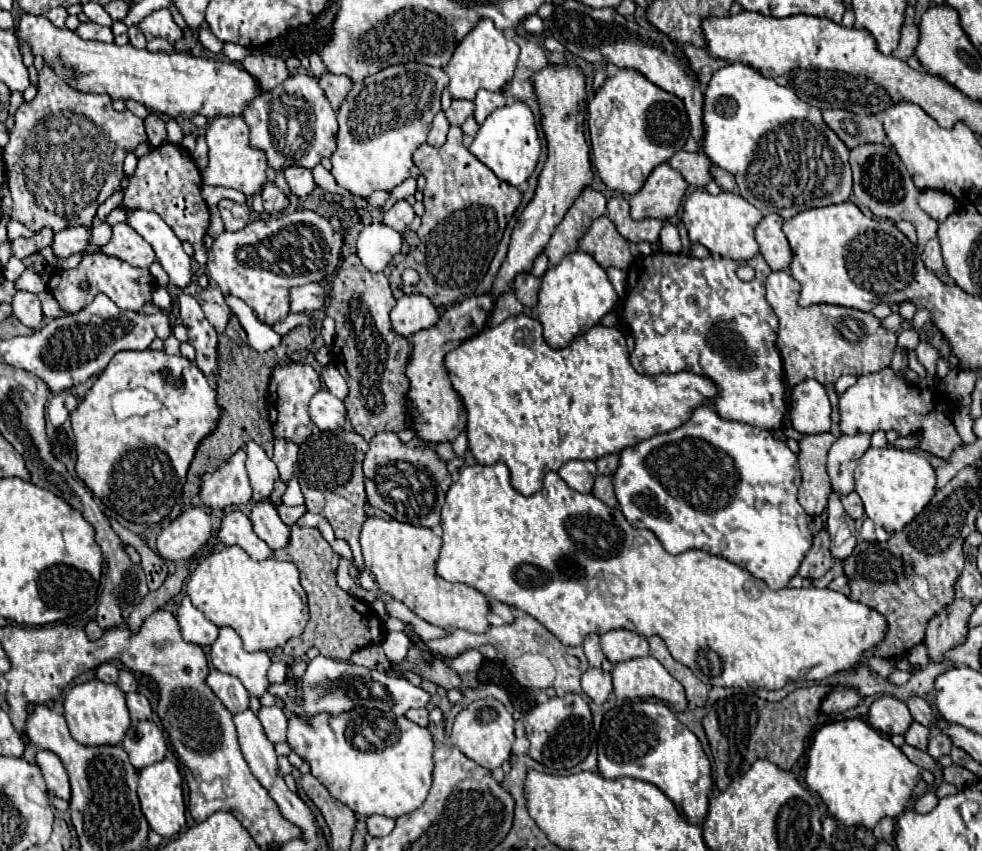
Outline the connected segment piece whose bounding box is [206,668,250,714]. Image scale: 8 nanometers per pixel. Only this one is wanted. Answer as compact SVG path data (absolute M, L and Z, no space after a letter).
M212 668L210 674L208 674L208 678L206 678L206 682L208 682L208 686L214 690L214 694L222 700L222 704L232 714L248 710L250 694L248 694L248 690L244 688L244 684L236 676L224 674L224 672L218 672L216 668Z

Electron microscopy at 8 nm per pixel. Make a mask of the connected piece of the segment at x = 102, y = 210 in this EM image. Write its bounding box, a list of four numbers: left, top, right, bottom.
[96,178,128,222]

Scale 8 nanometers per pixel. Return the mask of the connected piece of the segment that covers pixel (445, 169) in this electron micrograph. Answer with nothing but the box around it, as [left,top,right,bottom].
[390,126,522,308]

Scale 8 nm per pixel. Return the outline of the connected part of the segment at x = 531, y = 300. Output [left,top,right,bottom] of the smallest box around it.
[514,274,540,308]

